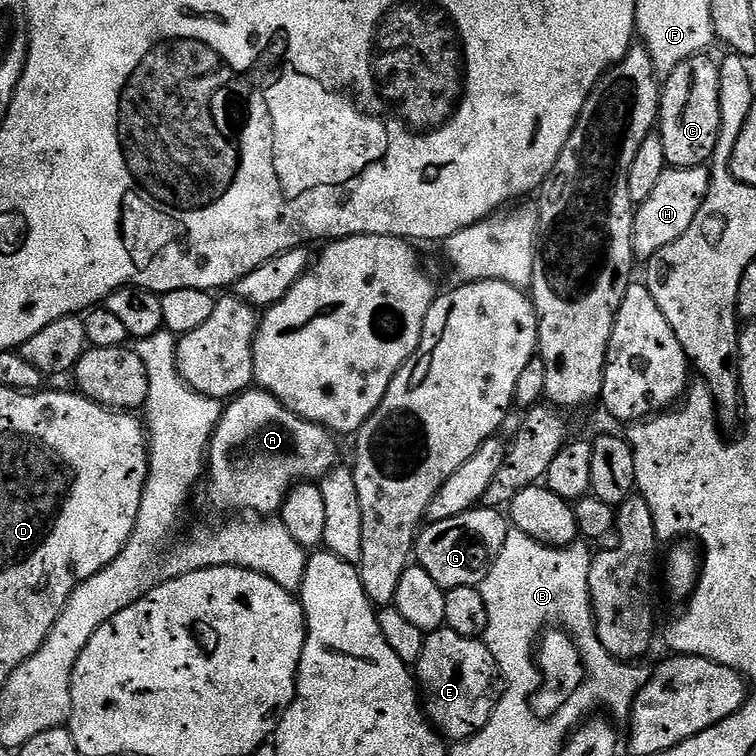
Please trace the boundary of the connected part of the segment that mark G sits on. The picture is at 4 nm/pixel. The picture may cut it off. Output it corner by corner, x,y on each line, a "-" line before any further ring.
477,506
471,508
468,512
458,514
454,518
446,518
442,522
431,522
421,531
420,535
416,537
416,546
414,549
415,559
418,561
419,567
426,570
426,574
430,574
430,578
434,578
434,582
438,582
438,586
445,590
449,588
457,588
458,586
470,586
471,588
479,586
484,581
486,574
490,574
490,570
494,566
494,562
498,558
498,554
502,554
502,546
506,542
510,531
510,520
507,515
499,508
486,508
483,506

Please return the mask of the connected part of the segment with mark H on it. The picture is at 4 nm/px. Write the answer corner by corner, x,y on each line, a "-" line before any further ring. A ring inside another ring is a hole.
707,167
665,168
650,198
639,204
632,217
633,257
637,261
647,262
651,256
658,254
658,250
662,250
662,246
670,246
670,242
678,242
678,238
686,234
690,222
694,222
694,214
698,214
698,206
702,206
710,184
711,174

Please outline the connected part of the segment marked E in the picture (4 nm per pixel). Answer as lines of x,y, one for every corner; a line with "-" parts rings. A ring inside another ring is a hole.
446,626
427,633
422,658
414,665
414,679
422,697
422,707
441,737
452,742
468,740
478,734
486,726
486,722
490,722
498,699
498,665
483,639
454,634
454,630

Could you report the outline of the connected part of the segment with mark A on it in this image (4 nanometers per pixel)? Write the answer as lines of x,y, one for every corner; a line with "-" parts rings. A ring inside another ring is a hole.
249,390
229,399
221,411
216,429
212,431
212,443
206,457
206,479
202,492
224,514
276,514
284,505
288,491
297,482
319,482
338,464
336,459
337,437
321,424
304,420
298,414
286,410
278,398
263,390

